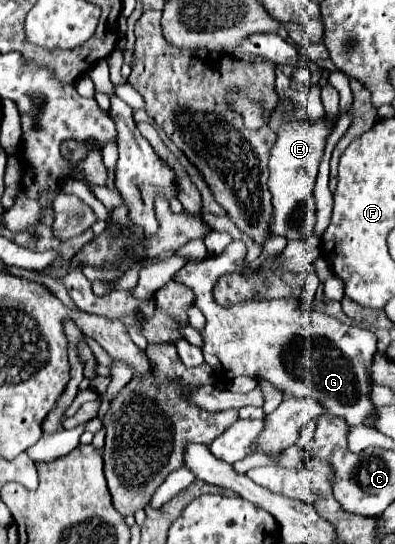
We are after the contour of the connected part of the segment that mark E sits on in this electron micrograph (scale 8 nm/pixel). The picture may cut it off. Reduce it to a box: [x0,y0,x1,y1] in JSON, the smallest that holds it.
[268,119,334,239]

